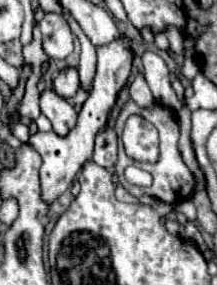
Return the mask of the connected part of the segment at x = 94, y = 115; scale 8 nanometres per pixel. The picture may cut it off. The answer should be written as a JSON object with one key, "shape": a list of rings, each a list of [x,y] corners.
{"shape":[[[120,34],[120,38],[98,46],[98,72],[92,84],[92,92],[88,94],[88,100],[84,102],[80,114],[78,114],[78,124],[70,130],[68,136],[58,136],[56,132],[38,132],[30,136],[28,144],[42,156],[42,166],[40,166],[40,188],[42,188],[42,198],[46,204],[52,204],[60,194],[64,194],[70,186],[74,176],[80,172],[82,164],[92,158],[94,150],[94,138],[96,134],[106,126],[110,110],[116,102],[118,90],[126,84],[132,68],[132,40],[126,34]]]}

